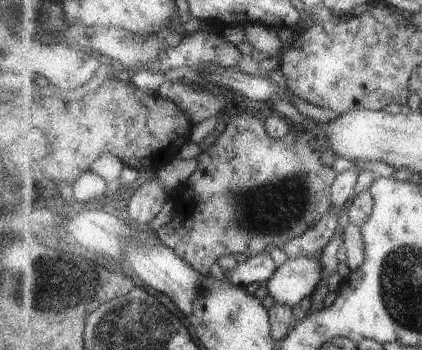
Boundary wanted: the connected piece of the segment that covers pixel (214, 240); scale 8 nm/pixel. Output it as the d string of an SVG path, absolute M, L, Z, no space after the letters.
M244 112L230 116L224 130L197 160L197 168L187 180L198 194L192 214L181 222L170 219L157 234L199 273L210 275L212 264L225 254L244 254L249 258L266 253L270 244L282 249L287 242L315 225L334 206L331 188L339 173L322 164L322 150L314 133L301 127L292 125L284 138L277 139L267 131L265 122L252 114Z

